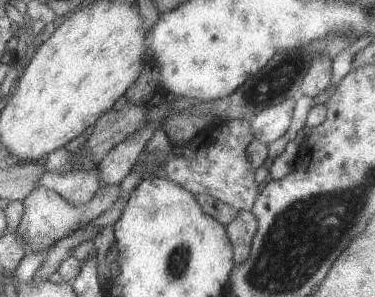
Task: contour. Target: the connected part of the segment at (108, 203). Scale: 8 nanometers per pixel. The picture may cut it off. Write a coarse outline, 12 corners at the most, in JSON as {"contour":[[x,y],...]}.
{"contour":[[105,185],[89,202],[47,187],[23,200],[16,230],[26,252],[51,248],[113,208],[124,194]]}

